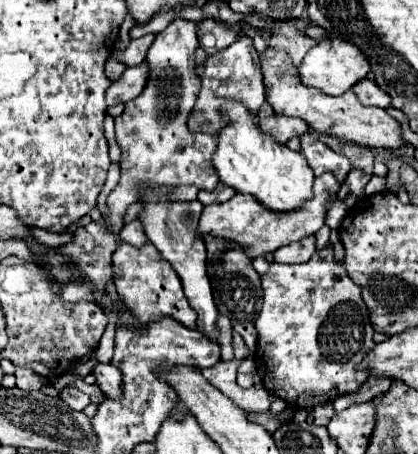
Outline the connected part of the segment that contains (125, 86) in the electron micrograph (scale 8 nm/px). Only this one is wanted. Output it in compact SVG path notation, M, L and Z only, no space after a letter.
M146 63L126 69L122 73L122 77L118 81L114 81L110 85L110 89L106 91L106 103L118 105L118 103L126 103L126 101L132 101L134 97L138 97L146 87L148 73L150 73L150 67L146 67Z

